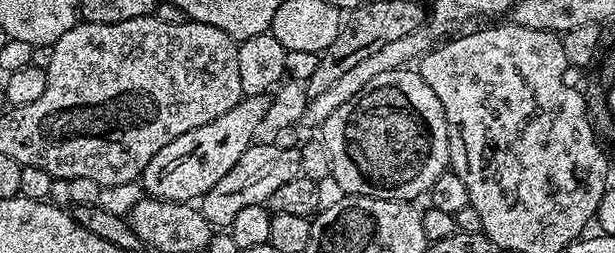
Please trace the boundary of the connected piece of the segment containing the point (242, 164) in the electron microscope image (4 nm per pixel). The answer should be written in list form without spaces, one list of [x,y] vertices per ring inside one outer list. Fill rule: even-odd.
[[[253,143],[237,159],[233,171],[225,175],[225,179],[213,183],[209,191],[201,198],[201,208],[205,219],[212,227],[230,226],[233,215],[241,211],[241,207],[250,205],[262,205],[277,191],[277,187],[282,187],[284,183],[289,183],[289,179],[300,176],[299,149],[286,150],[275,147],[272,143]]]

